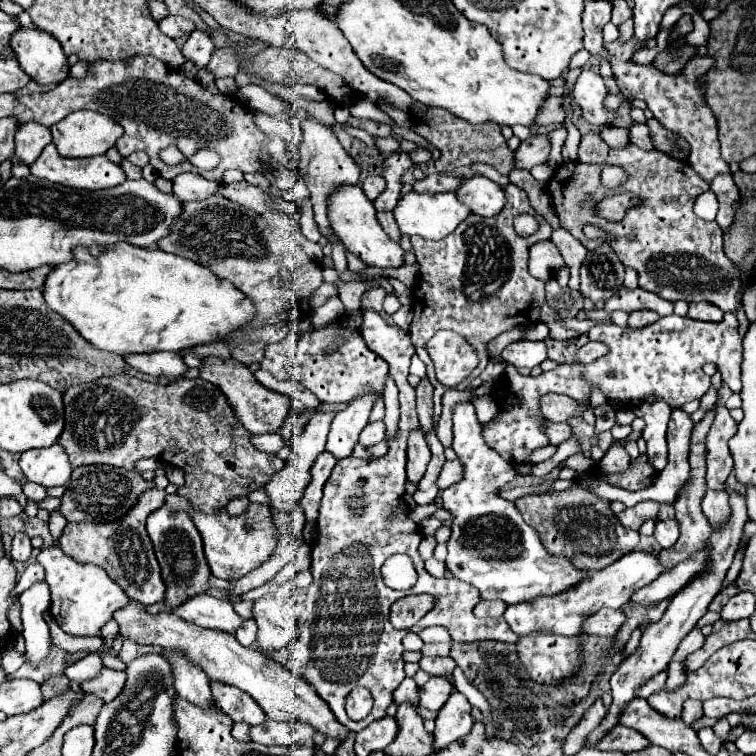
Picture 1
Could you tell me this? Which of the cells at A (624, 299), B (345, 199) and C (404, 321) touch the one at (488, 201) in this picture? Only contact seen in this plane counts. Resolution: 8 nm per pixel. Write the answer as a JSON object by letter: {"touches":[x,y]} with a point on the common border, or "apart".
{"A":"apart","B":"apart","C":"apart"}

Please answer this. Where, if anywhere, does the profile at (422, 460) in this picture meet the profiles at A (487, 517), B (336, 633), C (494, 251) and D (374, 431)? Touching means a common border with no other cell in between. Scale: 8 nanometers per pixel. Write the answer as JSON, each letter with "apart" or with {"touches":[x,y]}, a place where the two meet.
{"A":"apart","B":{"touches":[406,451]},"C":{"touches":[429,459]},"D":"apart"}

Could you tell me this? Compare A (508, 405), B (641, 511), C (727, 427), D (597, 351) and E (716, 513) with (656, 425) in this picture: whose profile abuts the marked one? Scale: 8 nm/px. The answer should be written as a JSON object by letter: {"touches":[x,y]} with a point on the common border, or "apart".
{"A":{"touches":[667,403]},"B":"apart","C":"apart","D":"apart","E":"apart"}

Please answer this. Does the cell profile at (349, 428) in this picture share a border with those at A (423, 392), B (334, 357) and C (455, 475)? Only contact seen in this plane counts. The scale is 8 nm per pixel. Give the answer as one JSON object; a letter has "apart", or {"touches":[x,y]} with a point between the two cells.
{"A":"apart","B":{"touches":[362,393]},"C":"apart"}

